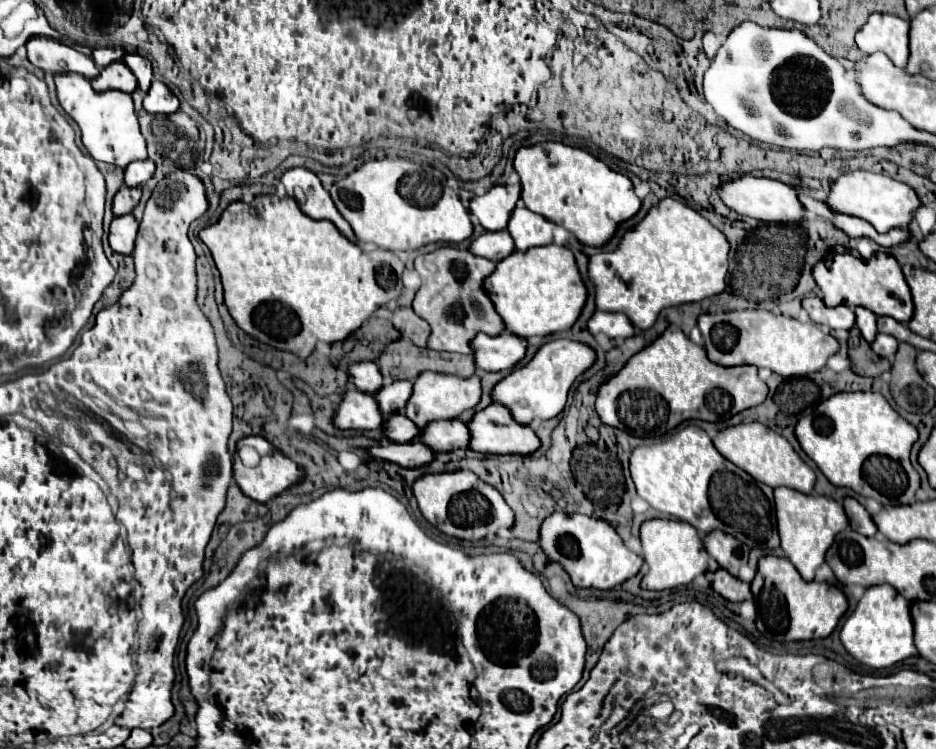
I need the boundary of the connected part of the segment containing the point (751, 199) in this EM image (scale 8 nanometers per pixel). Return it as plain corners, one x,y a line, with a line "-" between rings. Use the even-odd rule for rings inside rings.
744,174
724,182
718,188
718,196
726,206
730,206
730,210
762,222
798,222
802,218
802,204
798,200
796,190
772,178
758,178

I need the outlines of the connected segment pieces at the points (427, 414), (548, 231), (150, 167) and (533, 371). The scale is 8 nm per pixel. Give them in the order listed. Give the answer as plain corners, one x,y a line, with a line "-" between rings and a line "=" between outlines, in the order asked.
424,372
414,380
414,392
412,398
408,400
408,406
404,408
404,414
416,424
416,426
426,426
436,420
454,420
462,412
472,410
482,396
482,386
480,378
460,378
452,374
434,374
434,372
=
518,202
508,222
508,232
514,238
516,250
528,250
550,244
554,228
556,228
554,222
542,218
540,214
530,212
522,202
=
144,160
144,162
132,162
126,166
126,186
128,188
136,188
142,186
144,182
148,182
154,174
154,162
152,160
=
568,338
546,342
526,366
512,370
502,382
496,384
496,388
492,390
492,398
494,402
504,404
512,412
514,420
522,424
530,424
532,420
550,420
564,410
570,386
594,362
596,352
588,344

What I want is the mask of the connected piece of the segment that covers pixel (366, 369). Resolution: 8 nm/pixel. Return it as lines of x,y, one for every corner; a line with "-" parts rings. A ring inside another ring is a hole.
356,362
348,370
350,382
366,394
376,394
382,388
382,374
376,362

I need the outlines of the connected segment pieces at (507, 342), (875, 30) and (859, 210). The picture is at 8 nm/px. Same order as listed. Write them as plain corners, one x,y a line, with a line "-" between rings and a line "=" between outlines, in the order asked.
480,332
474,338
472,346
476,366
486,372
498,372
514,368
526,356
528,342
510,332
502,332
500,336
488,336
=
870,14
868,22
858,30
856,34
856,44
862,50
862,54
872,54
872,52
884,52
894,66
904,68
908,62
908,22
894,16
894,14
=
854,170
854,172
846,172
846,174
838,176
830,184
830,192
828,192
824,204
830,206
830,210
834,210
838,214
850,214
850,216
862,218
862,220
870,222
878,232
886,232
886,230
898,228
898,226
900,228
908,226
912,220
912,212
920,206
920,200
910,186
906,186
890,176

